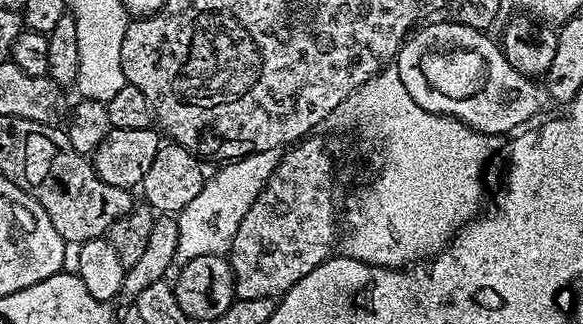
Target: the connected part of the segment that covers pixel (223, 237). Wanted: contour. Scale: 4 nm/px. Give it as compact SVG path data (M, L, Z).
M261 150L247 154L244 158L225 161L221 165L224 167L213 178L211 175L205 181L202 192L198 192L198 196L194 196L194 200L190 200L190 204L186 204L186 208L179 211L177 259L181 263L186 263L196 256L223 255L231 247L234 236L238 232L238 224L242 224L246 212L250 212L254 200L260 195L264 185L268 183L268 177L276 171L277 165L277 155L271 150Z

